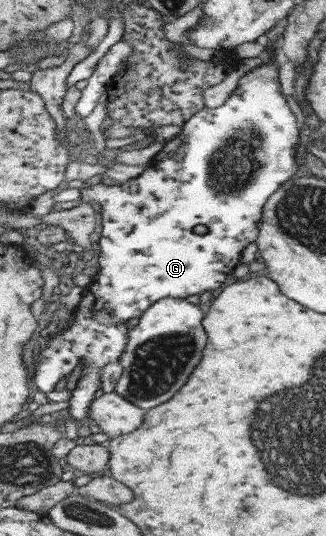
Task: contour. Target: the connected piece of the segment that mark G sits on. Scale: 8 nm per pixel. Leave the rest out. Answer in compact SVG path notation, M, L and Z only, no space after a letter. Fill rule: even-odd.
M275 53L267 54L267 61L263 65L259 65L255 71L247 73L241 81L239 81L239 89L237 92L228 99L227 104L216 109L203 109L199 111L192 119L182 127L182 131L179 136L171 139L160 150L160 152L149 162L147 168L138 177L126 181L124 183L113 183L113 185L106 183L99 183L91 185L82 190L82 201L89 203L90 201L99 202L102 211L102 233L99 240L98 259L99 266L95 274L95 278L92 279L92 284L89 284L84 288L83 296L79 302L77 308L73 310L73 324L69 325L67 330L62 330L61 319L64 319L63 315L57 311L48 321L49 328L49 344L47 348L43 347L36 355L33 362L35 366L35 383L36 387L43 393L51 393L51 391L58 390L68 376L85 361L83 364L83 370L80 378L77 381L76 387L72 390L72 395L69 399L69 417L80 425L82 421L90 417L91 407L90 405L97 399L103 389L103 367L107 367L109 363L117 363L121 361L125 349L127 349L127 343L129 343L129 327L125 326L127 321L135 319L135 317L143 317L143 314L157 301L166 297L185 298L189 295L201 295L205 291L215 291L219 289L225 279L229 279L229 275L233 273L233 267L239 265L241 261L241 253L243 253L243 247L247 247L249 243L255 243L259 236L259 225L262 225L261 219L264 217L265 204L270 199L271 195L281 187L281 185L292 180L299 169L297 161L295 161L295 147L299 143L299 125L300 121L297 121L297 116L293 115L292 107L289 107L287 103L288 99L285 99L283 91L281 91L281 81L279 81L279 71L277 55ZM197 225L205 225L207 227L207 233L204 235L197 235L193 229Z

